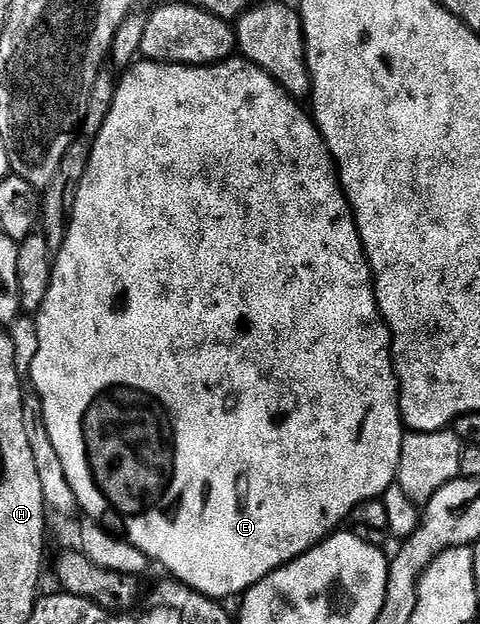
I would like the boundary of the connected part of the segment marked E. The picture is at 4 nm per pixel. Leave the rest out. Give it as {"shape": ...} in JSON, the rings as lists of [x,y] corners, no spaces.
{"shape":[[[144,58],[144,59],[141,59],[141,60],[140,60],[140,61],[139,61],[139,62],[136,62],[136,63],[133,63],[133,64],[132,64],[132,65],[131,65],[131,67],[129,67],[129,68],[128,68],[128,69],[127,69],[127,71],[125,71],[125,72],[124,72],[124,73],[123,73],[123,74],[125,74],[125,76],[124,76],[124,77],[122,77],[122,78],[121,78],[121,80],[120,80],[120,78],[119,78],[119,80],[118,80],[118,83],[117,83],[117,84],[116,84],[116,93],[115,93],[115,94],[114,94],[114,98],[113,98],[113,104],[112,104],[112,105],[111,105],[111,106],[110,106],[110,110],[109,110],[109,116],[108,116],[108,117],[107,117],[107,118],[106,118],[106,120],[105,120],[105,122],[104,122],[104,124],[103,124],[103,126],[102,126],[102,127],[101,127],[101,130],[100,130],[100,132],[99,132],[99,134],[97,134],[97,136],[96,136],[96,139],[95,139],[95,140],[93,140],[93,141],[91,141],[91,147],[92,147],[92,153],[90,153],[90,155],[89,155],[89,165],[88,165],[88,166],[86,166],[86,172],[85,172],[85,176],[84,176],[84,177],[83,177],[83,178],[82,178],[82,180],[81,180],[81,184],[80,184],[80,188],[79,188],[79,189],[78,189],[78,190],[77,190],[77,194],[76,194],[76,198],[75,198],[75,200],[73,200],[73,201],[72,201],[72,202],[71,202],[71,204],[70,204],[70,219],[69,219],[69,220],[68,220],[68,222],[67,222],[67,232],[66,232],[66,234],[65,234],[65,238],[64,238],[64,240],[63,240],[63,241],[62,241],[62,247],[64,247],[64,249],[62,249],[62,250],[61,250],[61,252],[60,252],[60,249],[59,249],[59,252],[58,252],[58,253],[57,253],[57,254],[56,254],[56,255],[55,255],[55,258],[54,258],[54,263],[53,263],[53,266],[52,266],[52,280],[51,280],[51,282],[49,282],[49,284],[48,284],[48,292],[47,292],[47,293],[46,293],[46,294],[45,294],[45,296],[44,296],[44,301],[43,301],[43,302],[42,302],[42,304],[41,304],[41,306],[40,306],[40,309],[39,309],[39,311],[38,311],[38,312],[36,312],[36,313],[35,313],[35,316],[34,316],[34,319],[36,319],[36,357],[34,357],[34,358],[33,358],[33,360],[32,360],[32,378],[33,378],[33,380],[34,380],[34,381],[35,381],[35,382],[36,382],[36,386],[37,386],[37,388],[38,388],[38,389],[39,389],[39,390],[40,390],[40,398],[41,398],[41,400],[42,400],[42,401],[43,401],[43,402],[44,402],[44,410],[42,410],[42,412],[43,412],[43,415],[44,415],[44,416],[48,416],[48,417],[49,417],[49,418],[50,418],[50,419],[51,419],[51,420],[52,420],[52,429],[53,429],[53,431],[54,431],[54,434],[55,434],[55,435],[57,435],[57,437],[58,437],[58,443],[60,443],[60,447],[61,447],[61,449],[60,449],[60,450],[61,450],[61,451],[62,451],[62,452],[65,452],[65,455],[64,455],[64,456],[63,456],[63,457],[62,457],[62,459],[61,459],[61,461],[62,461],[62,462],[63,462],[63,464],[64,464],[64,466],[65,466],[65,469],[66,469],[66,472],[72,472],[72,475],[73,475],[73,477],[74,477],[74,478],[75,478],[75,480],[76,480],[76,485],[78,485],[78,486],[80,486],[80,487],[81,487],[81,491],[84,491],[84,492],[88,492],[88,493],[93,493],[93,492],[95,492],[95,490],[97,490],[97,491],[99,491],[99,492],[100,492],[100,493],[101,493],[101,495],[103,495],[103,496],[104,496],[104,498],[105,498],[105,500],[106,500],[106,502],[107,502],[107,503],[108,503],[108,508],[109,508],[109,509],[111,509],[111,511],[112,511],[112,512],[113,512],[113,510],[114,510],[114,511],[116,511],[116,512],[117,512],[117,514],[118,514],[118,515],[120,515],[120,516],[121,516],[121,518],[122,518],[122,519],[124,519],[124,528],[125,528],[125,530],[126,530],[126,531],[128,531],[128,533],[126,533],[126,536],[127,536],[127,539],[128,539],[128,540],[129,540],[129,541],[131,541],[131,543],[132,543],[132,544],[133,544],[133,545],[135,545],[135,547],[136,547],[136,548],[137,548],[137,549],[138,549],[138,547],[140,547],[140,548],[141,548],[141,550],[142,550],[142,551],[144,551],[144,552],[146,552],[146,553],[148,553],[148,554],[156,554],[156,556],[157,556],[157,558],[158,558],[158,559],[160,559],[160,560],[161,560],[161,562],[162,562],[162,563],[164,563],[164,564],[165,564],[165,566],[166,566],[166,567],[168,567],[168,568],[172,568],[172,572],[171,572],[171,575],[172,575],[172,576],[173,576],[173,577],[175,577],[175,579],[177,579],[177,580],[179,580],[179,581],[180,581],[180,583],[181,583],[181,584],[187,584],[187,585],[188,585],[188,587],[190,587],[190,588],[193,588],[193,590],[194,590],[194,591],[196,591],[196,592],[200,592],[200,593],[202,593],[202,595],[204,595],[204,596],[211,596],[211,597],[213,597],[213,598],[225,598],[225,597],[224,597],[224,596],[236,596],[236,595],[237,595],[237,596],[236,596],[236,597],[239,597],[239,596],[240,596],[240,595],[241,595],[241,594],[243,594],[243,593],[245,593],[245,592],[247,592],[247,591],[248,591],[248,589],[250,589],[250,588],[253,588],[253,586],[255,586],[255,584],[257,584],[257,582],[258,582],[258,581],[260,581],[260,580],[261,580],[261,579],[262,579],[262,578],[266,578],[266,577],[267,577],[267,576],[268,576],[268,575],[269,575],[269,574],[270,574],[270,573],[272,573],[272,572],[273,572],[273,571],[274,571],[274,570],[275,570],[275,568],[280,568],[280,567],[281,567],[281,566],[282,566],[282,565],[284,565],[284,564],[286,564],[286,563],[288,563],[288,561],[290,561],[290,560],[295,560],[295,559],[296,559],[296,557],[298,557],[298,556],[301,556],[301,554],[303,554],[303,553],[304,553],[304,552],[309,552],[309,550],[310,550],[310,549],[312,549],[312,545],[313,545],[313,544],[318,544],[318,543],[320,543],[320,541],[321,541],[321,540],[323,540],[323,539],[324,539],[324,537],[325,537],[325,536],[330,536],[330,535],[332,535],[332,533],[333,533],[333,532],[335,532],[335,531],[337,531],[337,529],[339,529],[339,528],[340,528],[340,527],[341,527],[341,525],[343,525],[343,524],[340,524],[340,523],[342,523],[342,522],[343,522],[343,520],[344,520],[344,519],[346,519],[346,518],[347,518],[347,516],[348,516],[348,519],[349,519],[349,517],[351,517],[351,516],[352,516],[352,515],[353,515],[353,513],[355,513],[355,510],[356,510],[356,508],[357,508],[357,507],[358,507],[358,505],[359,505],[359,504],[361,504],[361,503],[362,503],[362,502],[366,502],[366,501],[367,501],[367,500],[375,500],[375,499],[377,499],[377,498],[380,498],[380,497],[383,497],[383,496],[384,496],[384,495],[385,495],[385,494],[384,494],[384,493],[383,493],[383,492],[384,492],[384,491],[386,491],[386,490],[387,490],[387,488],[388,488],[388,487],[390,487],[390,486],[391,486],[391,484],[393,484],[393,485],[395,485],[395,484],[396,484],[396,483],[397,483],[397,480],[398,480],[398,479],[397,479],[397,472],[398,472],[398,470],[399,470],[399,464],[400,464],[400,459],[401,459],[401,458],[402,458],[402,454],[403,454],[403,442],[404,442],[404,438],[405,438],[405,435],[406,435],[406,425],[405,425],[405,423],[404,423],[404,421],[403,421],[403,419],[402,419],[402,417],[401,417],[401,414],[400,414],[400,382],[399,382],[399,379],[398,379],[398,364],[397,364],[397,361],[396,361],[396,360],[395,360],[395,359],[394,359],[394,341],[393,341],[393,338],[392,338],[392,330],[391,330],[391,328],[389,328],[389,327],[388,327],[388,321],[387,321],[387,320],[385,320],[385,318],[384,318],[384,314],[383,314],[383,311],[382,311],[382,309],[381,309],[381,307],[380,307],[380,302],[379,302],[379,300],[377,300],[377,299],[376,299],[376,286],[375,286],[375,283],[374,283],[374,273],[373,273],[373,270],[372,270],[372,261],[371,261],[371,260],[370,260],[370,259],[369,259],[369,256],[368,256],[368,254],[367,254],[367,251],[366,251],[366,249],[365,249],[365,247],[364,247],[364,239],[363,239],[363,237],[362,237],[362,236],[361,236],[361,235],[360,235],[360,225],[359,225],[359,224],[357,224],[357,223],[356,223],[356,213],[355,213],[355,212],[353,212],[353,211],[352,211],[352,201],[351,201],[351,200],[349,200],[349,198],[348,198],[348,193],[347,193],[347,192],[345,192],[345,191],[344,191],[344,186],[343,186],[343,183],[342,183],[342,177],[341,177],[341,175],[340,175],[340,173],[339,173],[339,171],[338,171],[338,164],[337,164],[337,161],[336,161],[336,160],[335,160],[335,159],[334,159],[334,152],[333,152],[333,149],[332,149],[332,148],[331,148],[331,147],[330,147],[330,145],[329,145],[329,143],[328,143],[328,141],[327,141],[327,140],[325,140],[325,138],[324,138],[324,134],[323,134],[323,132],[321,132],[321,130],[320,130],[320,126],[319,126],[319,124],[317,124],[317,123],[316,123],[316,121],[315,121],[315,119],[313,119],[313,117],[312,117],[312,116],[311,116],[311,115],[310,115],[310,112],[309,112],[309,109],[308,109],[308,108],[307,108],[307,107],[305,107],[305,108],[306,108],[306,109],[304,109],[304,108],[303,108],[303,106],[302,106],[302,105],[300,105],[300,104],[299,104],[299,102],[298,102],[298,101],[296,101],[296,100],[295,100],[295,98],[294,98],[294,97],[292,97],[292,96],[291,96],[291,94],[292,94],[292,95],[293,95],[293,93],[292,93],[292,92],[291,92],[291,91],[288,91],[288,92],[289,92],[289,93],[288,93],[288,92],[283,92],[283,90],[282,90],[282,89],[280,89],[280,84],[281,84],[281,81],[280,81],[280,80],[279,80],[279,79],[277,79],[277,77],[276,77],[276,76],[275,76],[275,75],[272,75],[272,74],[270,74],[270,73],[269,73],[269,71],[268,71],[268,69],[266,69],[266,68],[262,68],[262,67],[260,67],[260,65],[258,65],[258,64],[254,64],[254,63],[252,63],[252,61],[251,61],[251,60],[249,60],[249,59],[247,59],[247,58],[239,58],[239,59],[240,59],[240,60],[236,60],[236,59],[237,59],[237,58],[229,58],[229,59],[226,59],[226,60],[221,60],[221,61],[220,61],[220,63],[218,63],[218,64],[206,64],[206,65],[203,65],[203,66],[197,66],[197,65],[195,65],[195,64],[173,64],[173,63],[171,63],[171,62],[161,62],[161,61],[158,61],[158,60],[150,60],[150,59],[147,59],[147,58]]]}

